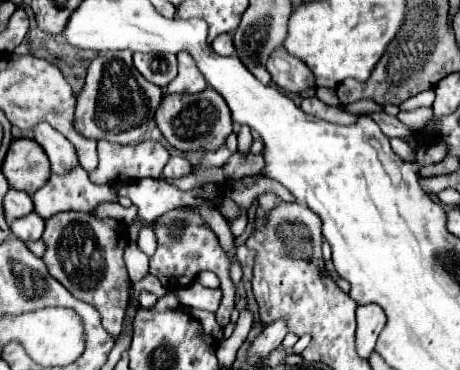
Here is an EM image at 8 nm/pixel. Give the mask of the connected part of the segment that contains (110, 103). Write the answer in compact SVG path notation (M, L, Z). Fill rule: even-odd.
M108 51L108 53L100 53L88 67L88 75L86 75L86 85L84 91L78 95L78 103L76 103L76 119L74 119L74 127L80 135L94 139L94 141L110 141L110 143L120 143L120 145L128 145L128 143L138 143L142 139L142 135L148 129L150 117L154 117L158 103L162 99L162 89L158 89L156 85L152 85L150 81L146 81L136 67L132 65L132 55L130 51Z

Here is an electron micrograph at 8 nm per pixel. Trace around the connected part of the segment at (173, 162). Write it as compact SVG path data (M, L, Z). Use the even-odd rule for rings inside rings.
M174 155L170 157L170 161L166 163L164 167L164 175L170 177L170 179L178 179L178 177L184 177L192 171L192 163L180 155Z

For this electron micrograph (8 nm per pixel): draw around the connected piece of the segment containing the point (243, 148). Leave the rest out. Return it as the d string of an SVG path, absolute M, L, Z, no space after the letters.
M242 127L238 133L238 153L248 155L250 153L250 145L252 145L252 135L248 127Z

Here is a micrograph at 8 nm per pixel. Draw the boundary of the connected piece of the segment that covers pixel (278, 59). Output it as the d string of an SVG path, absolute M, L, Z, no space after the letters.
M284 47L274 51L268 59L268 73L272 81L288 93L302 93L306 89L314 89L314 73L300 59L292 57Z

